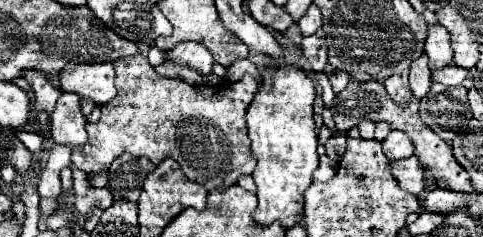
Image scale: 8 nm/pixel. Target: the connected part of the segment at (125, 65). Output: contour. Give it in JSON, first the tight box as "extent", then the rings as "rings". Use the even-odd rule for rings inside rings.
{"extent":[72,56,258,192],"rings":[[[128,56],[114,62],[116,68],[116,88],[118,94],[108,104],[102,104],[102,116],[96,124],[86,124],[88,140],[84,146],[72,150],[72,164],[86,174],[100,174],[108,168],[120,154],[130,152],[134,156],[146,156],[150,162],[160,164],[164,158],[174,158],[188,180],[202,184],[208,192],[226,190],[238,182],[240,176],[252,174],[256,168],[256,158],[250,150],[250,138],[246,132],[246,108],[258,90],[258,82],[252,74],[244,74],[238,82],[218,84],[218,86],[190,86],[182,80],[162,78],[154,72],[146,56]]]}

